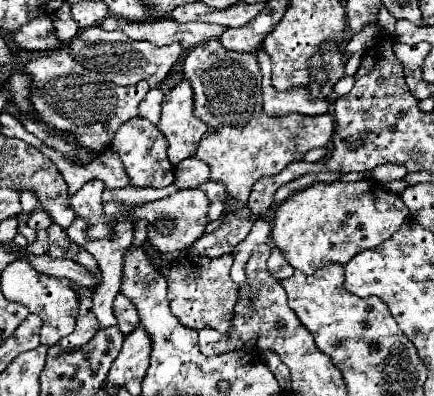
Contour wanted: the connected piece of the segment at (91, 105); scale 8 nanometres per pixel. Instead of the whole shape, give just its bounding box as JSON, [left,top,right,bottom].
[24,50,150,152]

